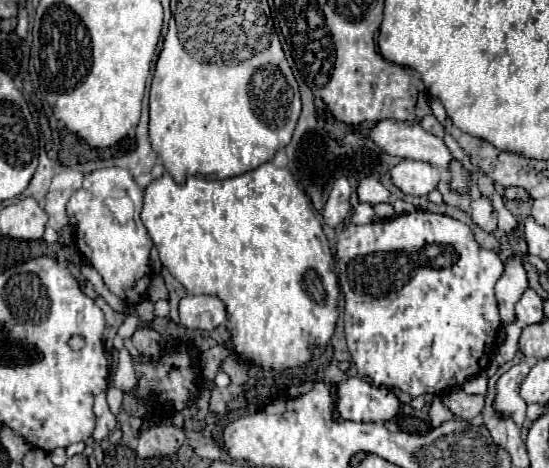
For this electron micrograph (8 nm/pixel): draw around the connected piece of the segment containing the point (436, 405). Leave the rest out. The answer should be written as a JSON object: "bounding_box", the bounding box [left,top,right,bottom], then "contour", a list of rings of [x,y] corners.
{"bounding_box":[429,396,455,426],"contour":[[[439,396],[433,400],[431,410],[429,410],[429,416],[431,416],[431,426],[439,426],[439,424],[443,424],[443,422],[455,418],[455,416],[451,416],[451,412],[447,412],[447,408],[443,408]]]}

